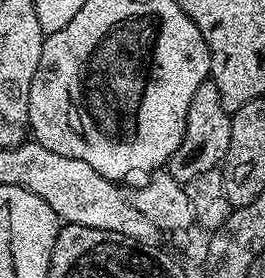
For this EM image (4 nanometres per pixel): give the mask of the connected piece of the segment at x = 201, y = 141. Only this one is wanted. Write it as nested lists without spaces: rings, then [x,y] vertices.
[[[210,79],[201,83],[197,91],[189,97],[189,115],[185,119],[185,135],[181,135],[181,145],[167,161],[165,172],[173,179],[184,183],[196,179],[205,171],[213,171],[222,166],[225,155],[229,151],[229,131],[231,130],[231,114],[221,107],[221,94],[217,92],[217,83]]]

